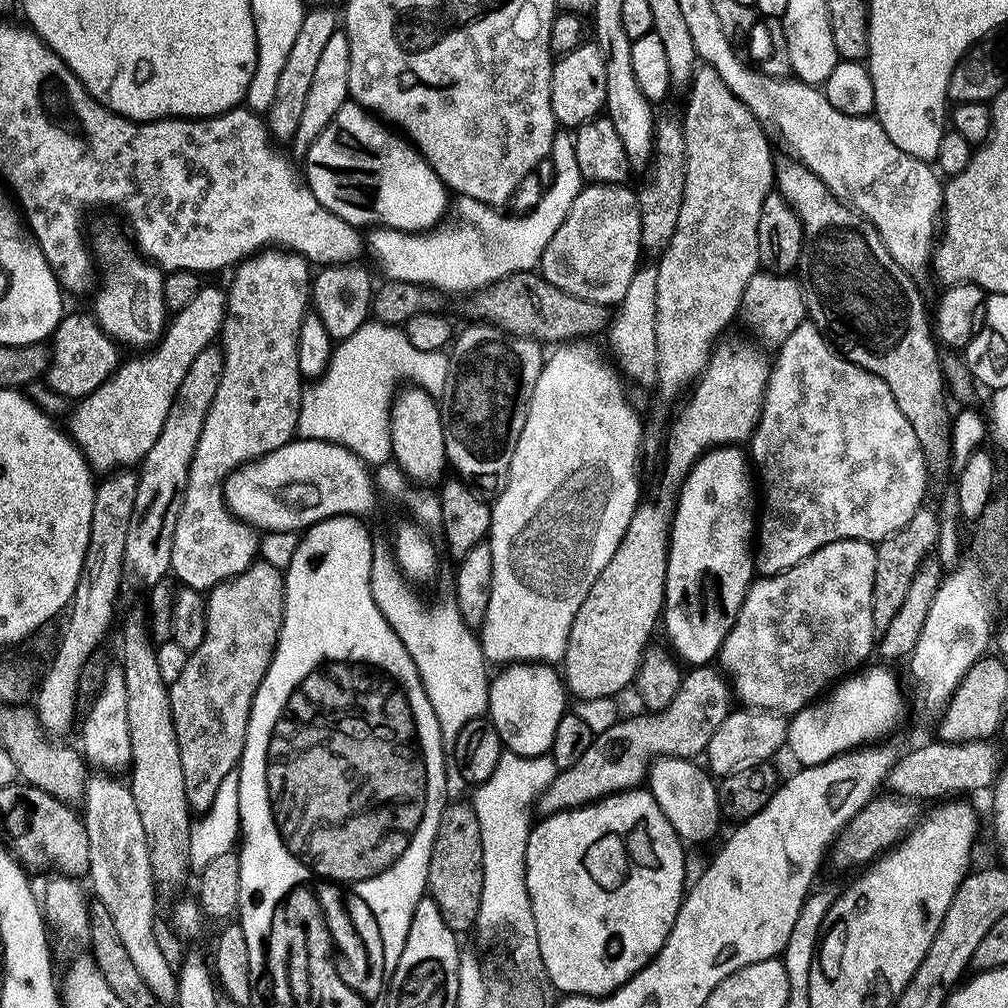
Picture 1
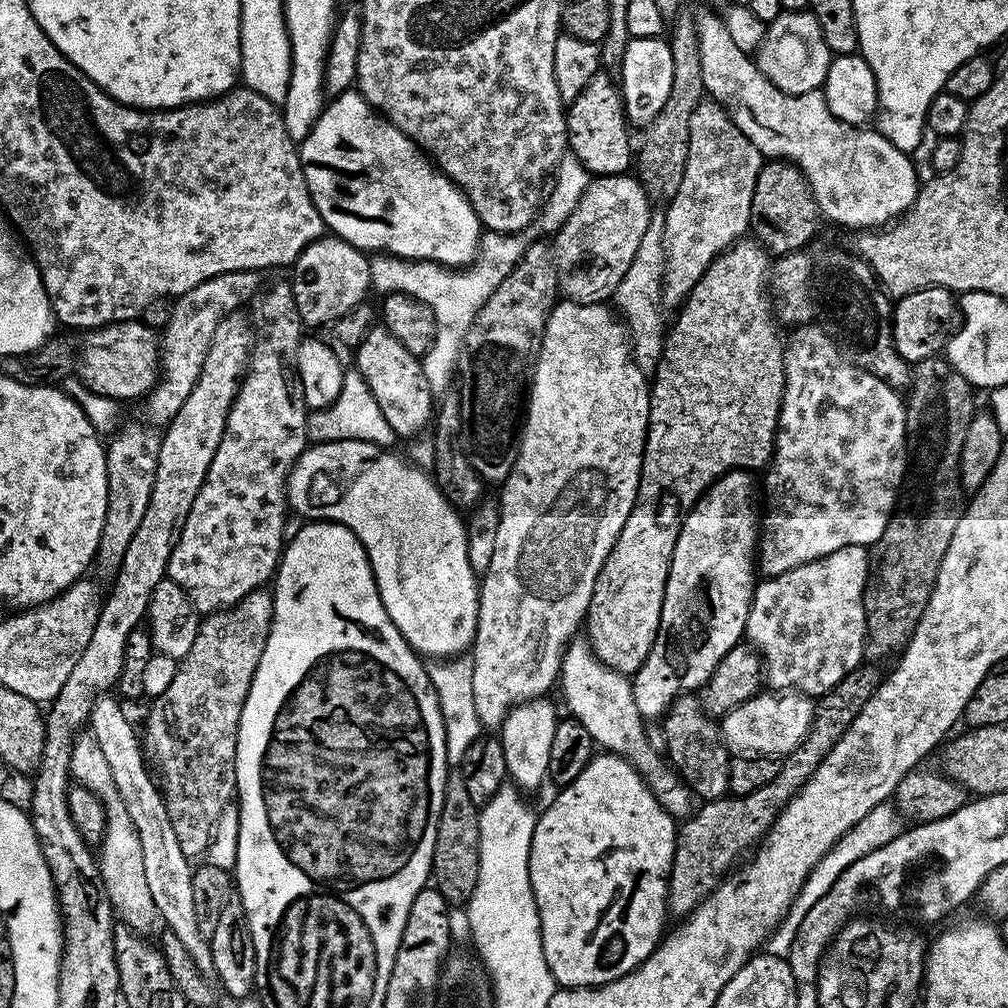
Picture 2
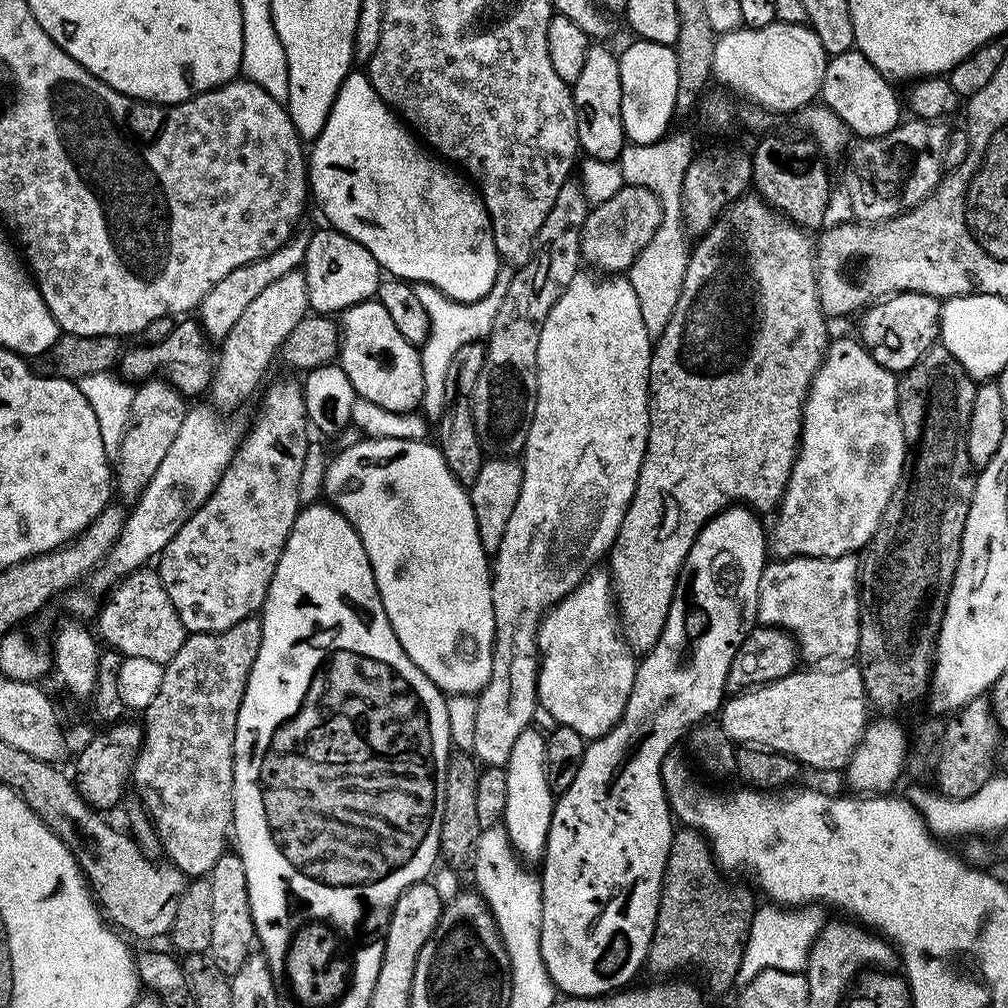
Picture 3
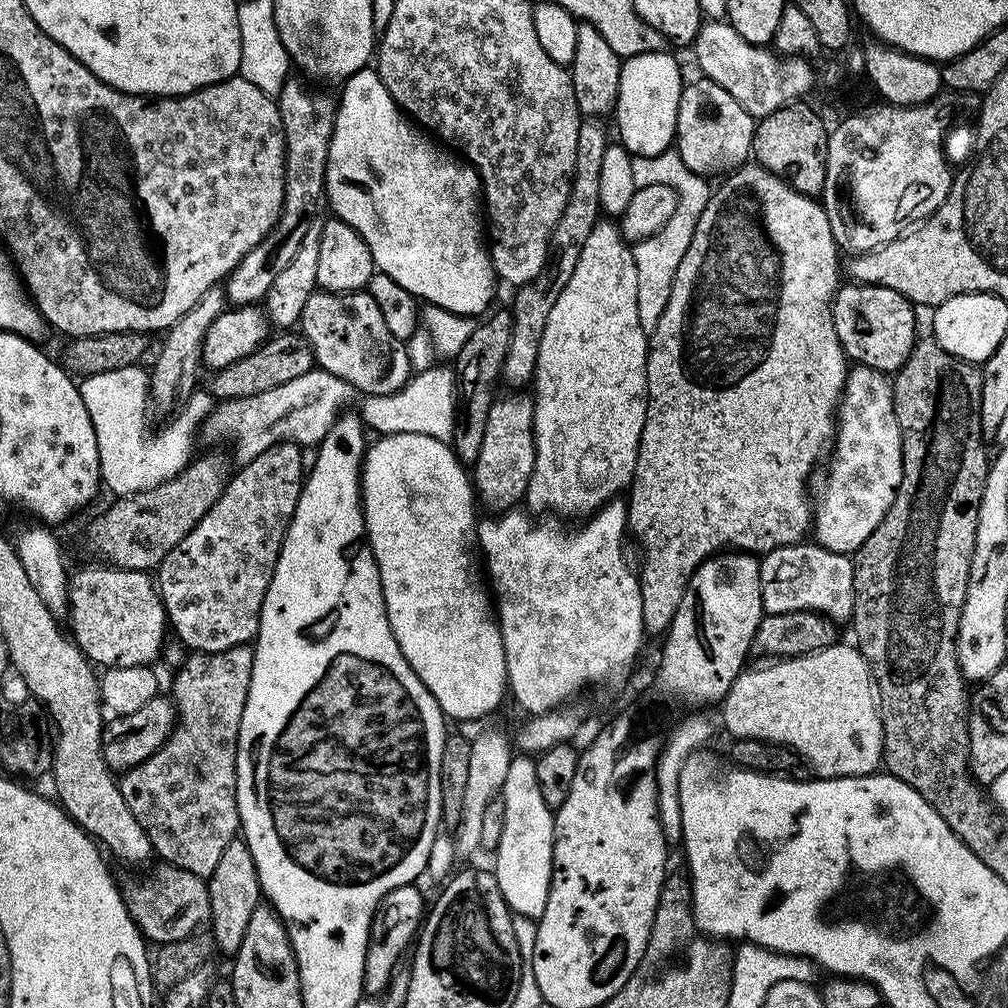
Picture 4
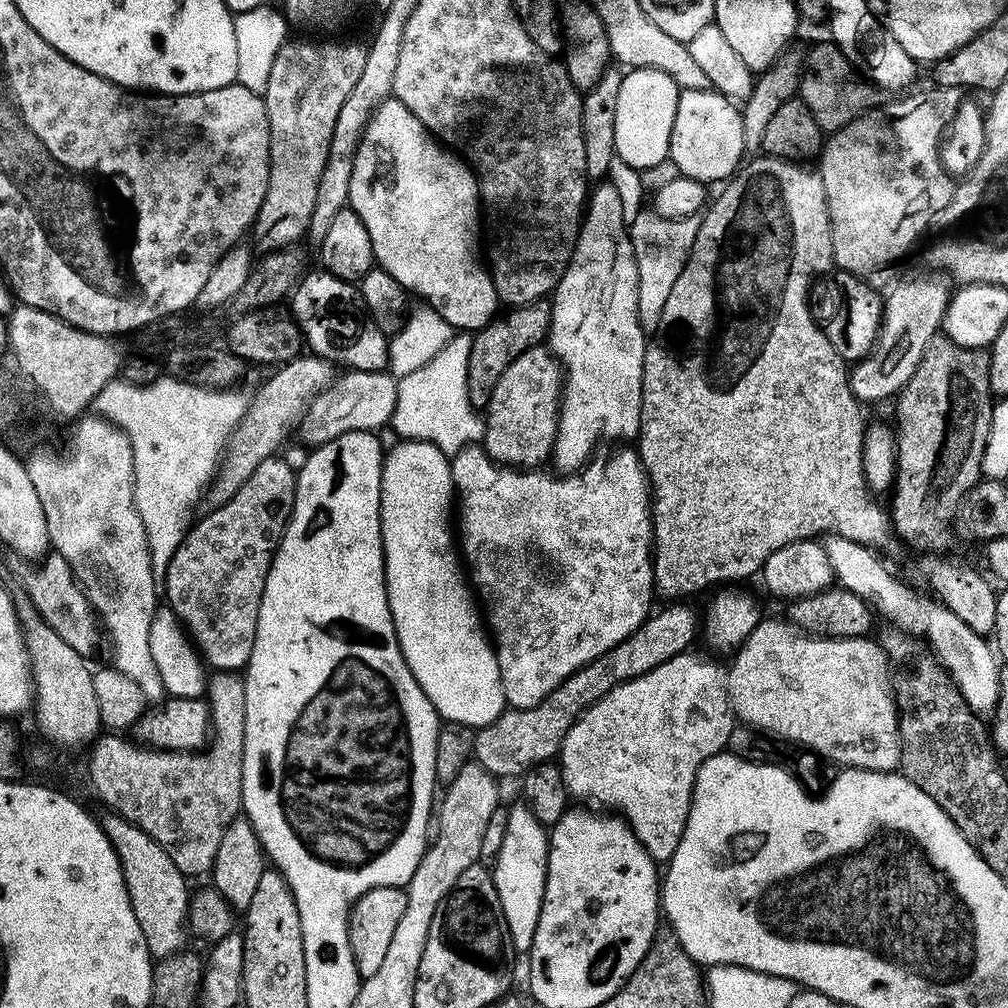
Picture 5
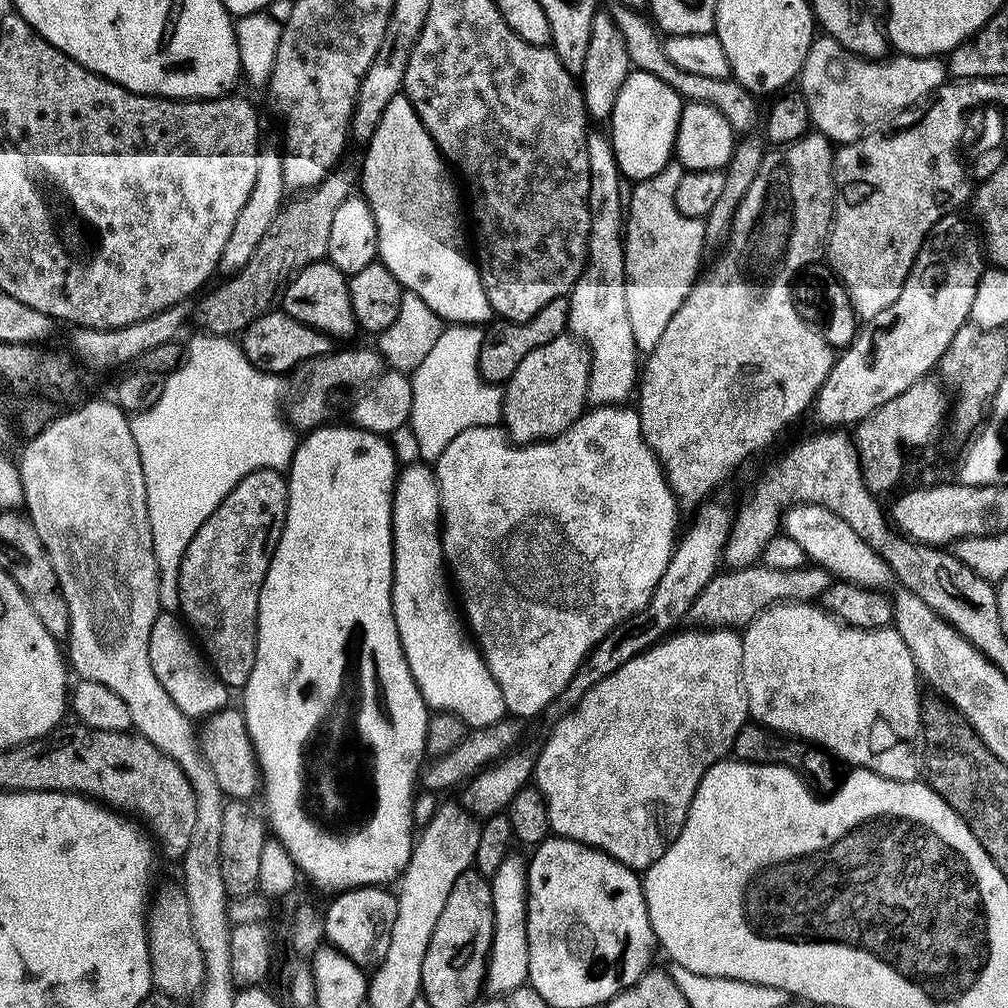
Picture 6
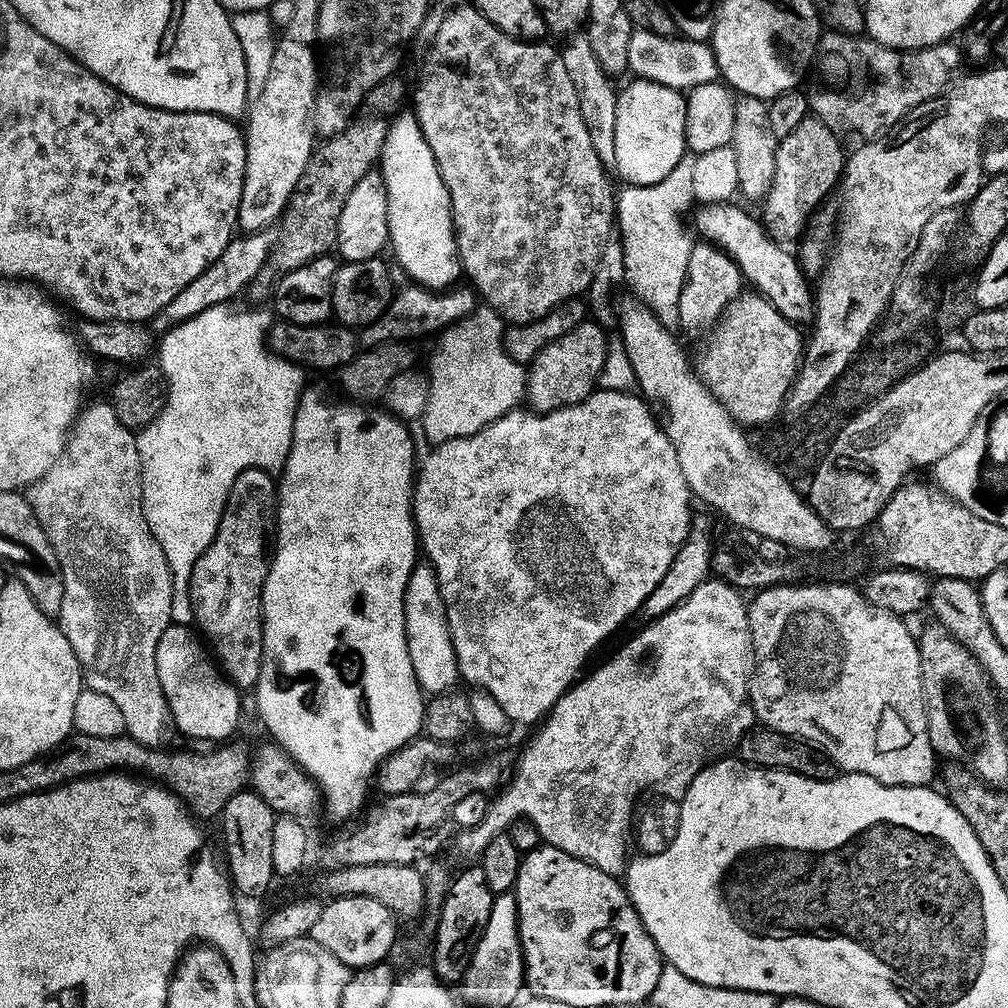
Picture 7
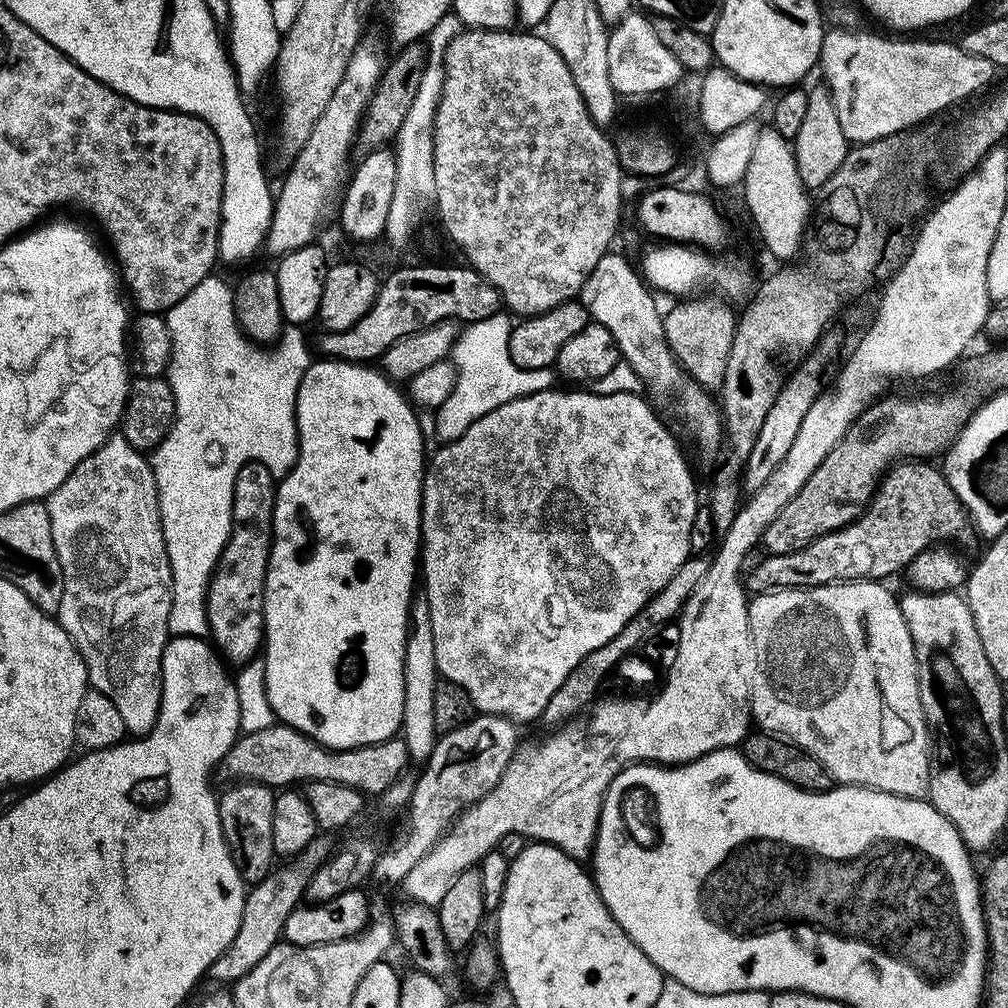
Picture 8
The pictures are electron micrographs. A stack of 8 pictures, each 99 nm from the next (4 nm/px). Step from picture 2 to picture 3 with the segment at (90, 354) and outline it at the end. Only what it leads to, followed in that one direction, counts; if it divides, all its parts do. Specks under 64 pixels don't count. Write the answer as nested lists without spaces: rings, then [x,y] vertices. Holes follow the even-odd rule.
[[[192,318],[181,319],[170,336],[163,338],[162,342],[157,344],[140,342],[136,344],[137,348],[125,347],[118,365],[119,375],[129,382],[143,382],[166,374],[167,379],[179,388],[185,397],[191,398],[199,392],[207,393],[212,382],[214,352],[213,349],[212,352],[208,349],[209,341],[203,328],[195,319],[188,319]]]

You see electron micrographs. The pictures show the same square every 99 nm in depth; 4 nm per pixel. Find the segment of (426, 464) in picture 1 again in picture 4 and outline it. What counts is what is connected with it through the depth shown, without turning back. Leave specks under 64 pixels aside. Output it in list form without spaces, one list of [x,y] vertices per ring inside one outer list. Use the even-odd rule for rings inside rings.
[[[317,290],[306,298],[298,321],[299,331],[324,371],[342,378],[357,393],[367,396],[394,394],[408,385],[414,369],[405,341],[394,338],[367,290],[326,292]]]

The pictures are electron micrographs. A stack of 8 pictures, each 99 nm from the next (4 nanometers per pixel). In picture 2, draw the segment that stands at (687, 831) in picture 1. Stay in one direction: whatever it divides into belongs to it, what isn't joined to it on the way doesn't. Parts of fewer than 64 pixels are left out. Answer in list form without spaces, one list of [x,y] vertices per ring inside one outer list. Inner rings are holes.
[[[573,642],[564,652],[564,661],[560,667],[558,692],[564,695],[568,703],[571,719],[582,722],[590,730],[593,745],[602,747],[609,753],[623,756],[629,760],[643,776],[648,788],[656,796],[656,801],[674,818],[684,818],[693,811],[694,797],[692,789],[684,783],[675,767],[668,768],[669,761],[656,753],[654,745],[644,733],[645,717],[641,716],[638,706],[634,706],[631,679],[623,672],[615,672],[606,666],[592,652],[591,644]]]

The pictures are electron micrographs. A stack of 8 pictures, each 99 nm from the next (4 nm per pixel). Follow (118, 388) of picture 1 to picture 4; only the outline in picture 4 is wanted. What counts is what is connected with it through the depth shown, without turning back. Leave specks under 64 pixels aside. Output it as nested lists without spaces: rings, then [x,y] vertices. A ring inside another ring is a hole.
[[[288,78],[284,81],[278,97],[280,117],[284,128],[284,210],[270,234],[250,254],[238,262],[238,266],[226,278],[226,300],[229,305],[259,305],[267,296],[274,278],[290,266],[310,222],[317,219],[316,199],[325,195],[324,175],[328,165],[328,151],[332,126],[338,103],[335,95],[327,96],[324,92],[315,92],[303,84],[303,79]]]

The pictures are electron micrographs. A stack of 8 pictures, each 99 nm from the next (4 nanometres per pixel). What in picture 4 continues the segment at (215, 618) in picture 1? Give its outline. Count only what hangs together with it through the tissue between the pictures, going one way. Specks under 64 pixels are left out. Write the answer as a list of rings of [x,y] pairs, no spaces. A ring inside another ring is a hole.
[[[248,646],[185,655],[183,664],[175,669],[176,677],[170,691],[170,699],[176,705],[176,727],[153,756],[136,768],[129,768],[118,780],[122,798],[126,798],[126,806],[130,814],[138,818],[142,830],[146,830],[153,853],[157,857],[160,855],[163,863],[205,878],[214,874],[222,850],[226,850],[240,832],[236,805],[236,747],[242,710],[246,710],[246,698],[250,694],[253,655],[253,649]]]

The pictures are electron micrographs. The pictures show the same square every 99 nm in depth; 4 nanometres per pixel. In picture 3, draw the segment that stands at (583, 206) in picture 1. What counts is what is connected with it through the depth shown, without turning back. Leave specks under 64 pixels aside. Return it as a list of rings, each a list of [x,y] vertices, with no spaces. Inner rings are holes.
[[[629,184],[618,190],[614,198],[595,205],[589,211],[586,222],[580,228],[580,254],[593,269],[604,274],[624,274],[631,268],[634,258],[654,238],[658,222],[662,218],[659,198],[649,188]]]

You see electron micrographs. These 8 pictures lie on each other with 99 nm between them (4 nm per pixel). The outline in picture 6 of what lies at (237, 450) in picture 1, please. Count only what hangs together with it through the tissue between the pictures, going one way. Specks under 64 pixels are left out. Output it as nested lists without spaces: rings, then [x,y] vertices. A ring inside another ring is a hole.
[[[259,468],[243,476],[238,486],[222,498],[218,510],[198,526],[198,534],[190,538],[190,546],[186,546],[186,554],[182,554],[182,566],[178,570],[179,615],[206,653],[216,677],[230,690],[243,690],[250,678],[250,670],[254,670],[260,613],[258,602],[272,555],[284,529],[287,509],[288,481],[285,473],[275,468]]]

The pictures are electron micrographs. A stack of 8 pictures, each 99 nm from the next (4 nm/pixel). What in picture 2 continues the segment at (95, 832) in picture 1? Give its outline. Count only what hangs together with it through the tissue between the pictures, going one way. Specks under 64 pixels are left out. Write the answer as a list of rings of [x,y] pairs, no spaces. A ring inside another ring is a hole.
[[[89,731],[77,733],[69,749],[69,775],[75,783],[90,790],[103,802],[106,824],[98,846],[98,863],[103,886],[110,898],[113,915],[119,923],[140,934],[157,921],[158,915],[148,887],[143,867],[142,849],[137,830],[130,819],[120,793],[116,788],[112,771],[100,746]]]

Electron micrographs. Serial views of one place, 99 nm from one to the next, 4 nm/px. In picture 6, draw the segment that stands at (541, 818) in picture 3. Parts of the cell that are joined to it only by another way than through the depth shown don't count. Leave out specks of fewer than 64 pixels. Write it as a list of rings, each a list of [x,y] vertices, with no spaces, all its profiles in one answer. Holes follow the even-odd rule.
[[[509,854],[491,876],[490,883],[496,930],[492,952],[488,956],[488,973],[484,975],[484,988],[493,997],[498,997],[523,987],[528,978],[528,870],[525,861],[520,861],[516,854]]]

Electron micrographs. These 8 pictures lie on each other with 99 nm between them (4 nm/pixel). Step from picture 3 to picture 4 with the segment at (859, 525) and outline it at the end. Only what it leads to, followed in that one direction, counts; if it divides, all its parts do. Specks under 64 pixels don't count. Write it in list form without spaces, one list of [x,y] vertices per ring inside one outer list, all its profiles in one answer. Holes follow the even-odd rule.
[[[864,364],[849,367],[836,414],[831,456],[820,493],[814,496],[811,531],[815,543],[826,550],[854,554],[878,530],[878,522],[890,510],[896,487],[902,482],[902,434],[894,414],[892,380],[885,373]]]

